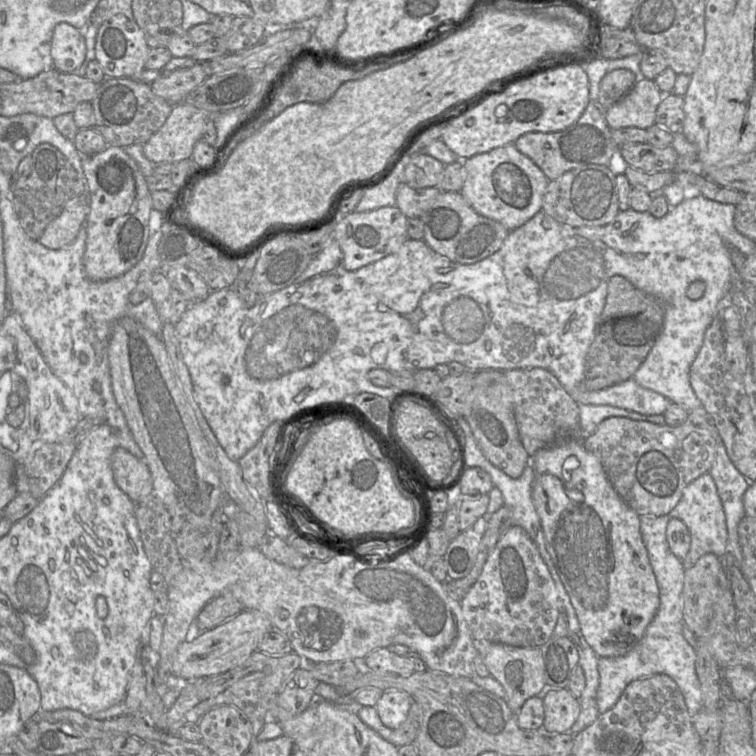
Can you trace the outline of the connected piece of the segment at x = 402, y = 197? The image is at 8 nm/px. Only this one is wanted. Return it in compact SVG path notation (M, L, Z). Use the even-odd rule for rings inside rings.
M401 182L396 192L396 206L407 218L420 218L440 192L438 187L412 188Z

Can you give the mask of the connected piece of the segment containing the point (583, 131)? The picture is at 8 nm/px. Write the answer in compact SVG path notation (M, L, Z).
M589 102L585 111L573 125L559 132L528 132L520 136L515 147L530 158L549 181L559 178L565 172L583 165L607 166L618 147L612 137L611 128L605 120L605 113L597 102Z

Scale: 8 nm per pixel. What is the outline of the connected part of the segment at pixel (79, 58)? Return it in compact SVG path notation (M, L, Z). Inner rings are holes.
M66 22L55 26L51 41L51 57L55 69L73 73L83 64L86 51L83 31Z

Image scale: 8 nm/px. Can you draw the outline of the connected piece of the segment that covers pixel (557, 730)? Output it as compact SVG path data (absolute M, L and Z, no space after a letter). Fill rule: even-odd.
M567 688L550 689L543 698L544 721L542 730L546 734L561 734L568 732L576 722L580 713L580 703Z

